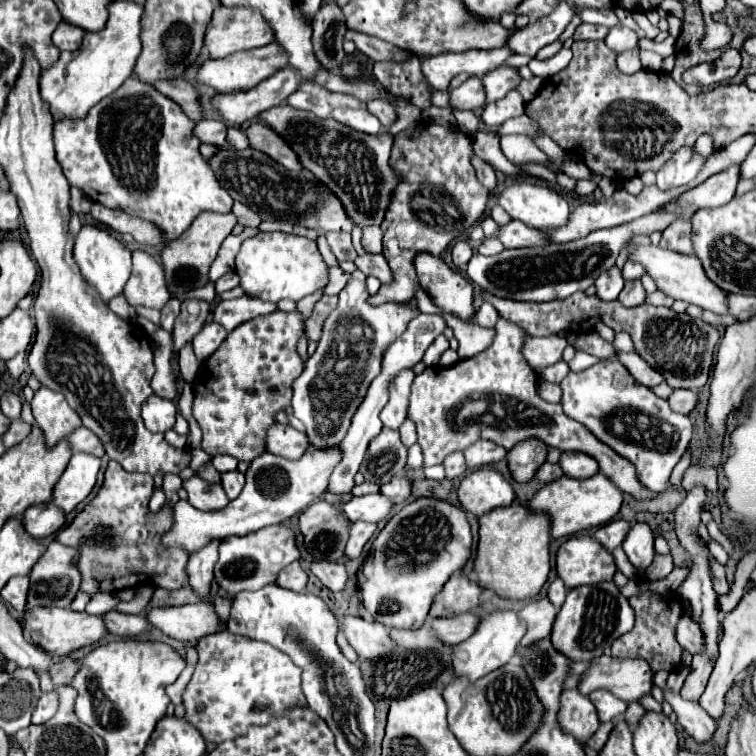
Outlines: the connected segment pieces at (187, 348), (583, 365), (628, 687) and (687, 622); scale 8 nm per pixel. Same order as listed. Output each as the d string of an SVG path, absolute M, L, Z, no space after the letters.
M186 343L186 345L180 349L180 375L182 375L182 379L184 379L186 383L190 383L190 381L196 377L198 367L200 367L200 363L198 363L194 351L192 351L192 345Z
M578 351L578 353L576 353L576 357L570 361L570 369L572 369L572 371L584 371L584 369L588 369L590 365L594 365L596 361L598 361L596 357L586 355L586 353Z
M602 655L596 657L582 673L578 691L588 695L596 689L606 689L622 701L638 701L652 689L652 669L644 659L620 659Z
M686 615L678 621L676 639L678 639L678 643L680 643L688 653L692 653L692 655L704 653L704 649L706 649L706 641L704 641L702 629L700 629L690 617L686 617Z

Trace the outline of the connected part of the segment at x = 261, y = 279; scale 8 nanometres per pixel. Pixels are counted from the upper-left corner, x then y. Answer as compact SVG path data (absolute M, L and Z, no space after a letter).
M260 233L242 243L236 257L236 273L246 295L278 303L280 299L300 301L306 295L322 291L328 283L328 265L324 263L316 241L290 233Z

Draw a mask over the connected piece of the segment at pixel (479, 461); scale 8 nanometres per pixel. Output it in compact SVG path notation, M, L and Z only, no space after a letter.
M476 441L474 445L470 445L470 447L464 451L464 457L466 457L468 469L478 469L478 467L492 465L492 463L504 459L506 453L508 453L508 451L502 449L502 447L498 447L496 443Z

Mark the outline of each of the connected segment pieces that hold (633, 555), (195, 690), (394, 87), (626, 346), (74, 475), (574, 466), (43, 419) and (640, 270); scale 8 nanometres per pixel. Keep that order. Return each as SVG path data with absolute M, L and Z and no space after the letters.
M634 523L622 541L622 549L626 551L630 563L636 569L646 569L654 557L654 533L648 523Z
M222 631L202 637L196 643L196 651L198 651L198 665L194 669L190 683L182 693L186 707L184 719L202 733L206 743L220 745L228 739L246 735L252 725L268 725L272 717L284 717L294 707L306 707L300 687L300 667L294 665L292 659L280 649L250 637L240 637L230 631Z
M416 57L406 65L392 65L390 61L376 63L374 75L388 93L408 99L418 109L430 107L430 85Z
M618 332L615 335L613 345L615 349L621 351L633 351L634 344L630 335L626 332Z
M74 453L68 461L62 477L54 485L52 503L64 513L70 513L78 503L82 503L92 487L96 485L96 475L100 471L100 459L88 453Z
M562 453L560 467L564 469L564 475L572 479L586 479L600 471L598 463L586 453Z
M40 387L30 405L36 425L42 429L48 447L66 439L74 429L82 425L78 413L68 407L64 395L60 395L58 391L50 391L48 387Z
M626 261L624 269L622 269L622 275L624 275L624 279L628 279L628 281L640 279L644 273L646 273L644 265L642 265L642 263L634 263L634 261Z

